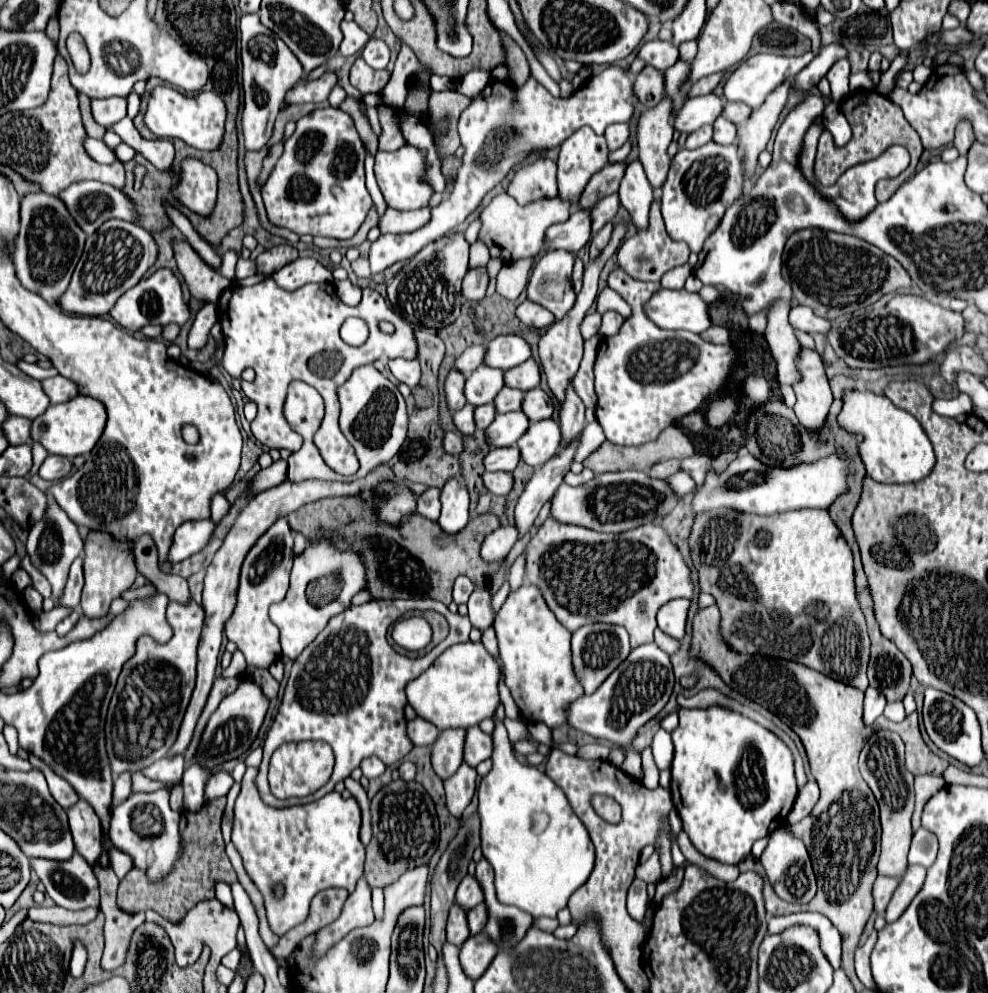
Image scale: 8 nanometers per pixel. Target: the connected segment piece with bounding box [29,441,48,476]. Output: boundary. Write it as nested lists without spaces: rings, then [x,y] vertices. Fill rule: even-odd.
[[[34,441],[32,442],[32,454],[33,466],[31,472],[29,473],[30,476],[33,476],[38,472],[40,465],[48,456],[46,449],[40,443]]]

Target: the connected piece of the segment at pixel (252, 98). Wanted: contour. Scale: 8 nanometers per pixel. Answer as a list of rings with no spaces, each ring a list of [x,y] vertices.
[[[243,14],[239,20],[241,30],[241,60],[243,60],[243,136],[247,150],[261,150],[273,136],[273,124],[281,110],[285,92],[293,88],[303,76],[303,68],[285,42],[261,24],[259,14]]]

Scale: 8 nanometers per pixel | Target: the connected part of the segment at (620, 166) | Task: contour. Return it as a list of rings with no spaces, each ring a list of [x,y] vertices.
[[[615,162],[615,164],[607,164],[601,172],[597,172],[595,178],[585,188],[585,194],[581,194],[579,206],[581,208],[591,208],[601,198],[617,192],[619,182],[625,176],[625,168],[627,168],[627,162]]]

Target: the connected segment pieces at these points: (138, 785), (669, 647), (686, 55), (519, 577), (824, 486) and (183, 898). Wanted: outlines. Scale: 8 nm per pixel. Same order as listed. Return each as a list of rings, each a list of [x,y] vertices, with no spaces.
[[[135,772],[135,774],[133,774],[133,792],[153,792],[153,790],[159,790],[159,788],[171,790],[173,784],[161,784],[161,782],[149,780],[149,778],[145,778],[141,772]]]
[[[655,630],[655,644],[663,650],[663,652],[667,652],[667,654],[675,654],[677,650],[679,650],[679,646],[681,646],[681,642],[679,640],[675,640],[675,638],[671,638],[669,634],[663,634],[663,630]]]
[[[689,40],[689,42],[681,42],[679,46],[679,54],[681,54],[681,60],[687,60],[691,62],[697,54],[697,40]]]
[[[523,552],[511,566],[509,570],[509,584],[511,584],[511,590],[517,590],[521,584],[523,584],[523,578],[525,578],[525,556],[527,552]]]
[[[753,454],[741,456],[729,464],[723,474],[709,474],[705,486],[697,488],[693,498],[693,510],[715,510],[715,508],[735,508],[739,512],[753,514],[777,514],[799,508],[829,508],[837,496],[849,492],[847,478],[851,476],[851,458],[841,454],[831,454],[815,462],[803,462],[791,468],[767,466]]]
[[[217,798],[211,802],[205,802],[201,810],[189,812],[185,810],[181,814],[181,834],[185,838],[185,858],[177,864],[177,870],[169,874],[169,882],[165,886],[149,886],[145,882],[145,874],[141,870],[129,870],[129,874],[119,884],[117,904],[125,912],[147,912],[155,910],[169,922],[181,922],[185,914],[201,900],[215,898],[215,884],[225,882],[233,884],[237,882],[237,874],[225,854],[225,844],[221,836],[221,816],[225,810],[227,798]]]

